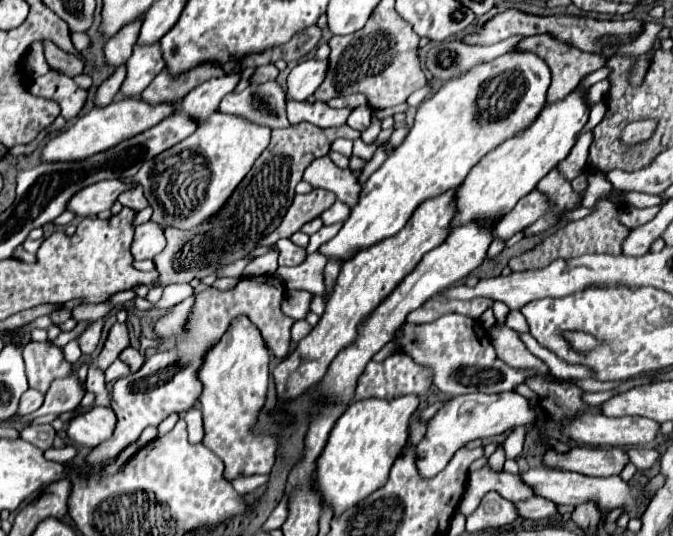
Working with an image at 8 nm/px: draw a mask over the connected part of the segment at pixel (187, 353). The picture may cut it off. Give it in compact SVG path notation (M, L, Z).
M258 276L258 278L242 278L232 290L220 292L216 288L206 288L196 294L194 306L184 324L184 332L178 336L176 346L172 350L154 354L146 360L146 364L136 372L128 374L114 382L112 390L112 410L116 414L116 430L110 440L102 442L92 450L88 462L104 462L108 458L118 456L130 442L138 440L146 426L158 426L172 412L188 412L202 394L202 382L198 380L198 368L206 352L222 338L230 322L238 316L248 316L252 324L258 326L264 344L274 352L276 358L286 358L290 350L290 328L294 324L280 310L280 302L284 298L284 282L278 276Z

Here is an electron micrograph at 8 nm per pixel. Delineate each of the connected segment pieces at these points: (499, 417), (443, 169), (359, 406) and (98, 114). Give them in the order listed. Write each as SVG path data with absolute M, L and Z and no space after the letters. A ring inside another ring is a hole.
M500 392L500 394L466 394L452 396L444 406L428 420L426 436L416 444L416 468L422 478L436 476L454 456L456 450L464 448L468 442L478 438L490 438L518 426L534 426L538 412L530 408L528 400L518 392Z
M512 50L492 62L476 64L474 68L470 68L470 72L444 82L436 94L432 94L420 104L414 126L410 128L404 142L366 180L366 184L362 186L360 202L352 208L342 230L330 242L320 246L320 252L328 258L348 260L358 250L378 244L380 240L400 232L420 202L424 202L426 198L434 198L450 188L458 188L482 156L486 156L490 150L494 150L504 140L508 140L516 132L524 130L532 120L536 120L536 116L546 104L548 86L550 68L546 66L546 62L542 62L542 58L538 58L536 54L522 50Z
M400 396L394 400L366 398L354 400L338 418L330 432L328 444L318 458L316 470L320 494L324 496L324 502L334 506L334 514L342 514L352 508L388 480L388 472L406 444L410 418L416 408L418 396Z
M122 98L108 106L96 106L88 114L80 116L74 126L70 126L68 130L64 130L56 138L52 138L42 152L42 160L44 162L82 160L92 154L104 152L106 148L112 148L112 146L120 144L122 140L128 140L130 136L136 136L136 134L156 126L160 120L172 116L178 108L180 108L180 104L174 104L174 102L162 102L162 104L150 106L148 102L144 102L140 98Z

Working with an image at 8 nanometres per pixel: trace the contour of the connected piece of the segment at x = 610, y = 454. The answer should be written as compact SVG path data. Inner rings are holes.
M574 446L568 454L558 454L556 450L548 450L544 456L544 464L550 468L578 472L584 476L606 478L606 476L616 476L624 470L624 466L628 464L628 454L622 448Z

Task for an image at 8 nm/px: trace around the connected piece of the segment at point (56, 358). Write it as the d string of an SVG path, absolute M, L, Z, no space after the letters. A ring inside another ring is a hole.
M30 342L24 346L24 362L30 388L40 392L48 390L48 384L56 378L68 376L72 366L64 360L62 350L50 342Z

